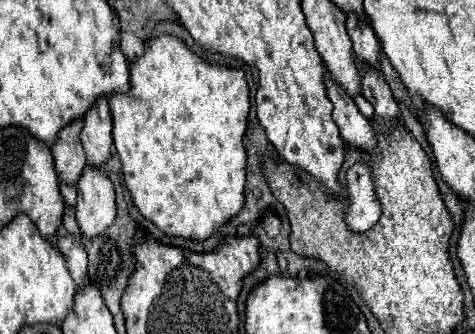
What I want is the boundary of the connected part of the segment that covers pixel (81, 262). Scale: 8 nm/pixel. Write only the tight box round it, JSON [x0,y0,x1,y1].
[56,234,88,290]

